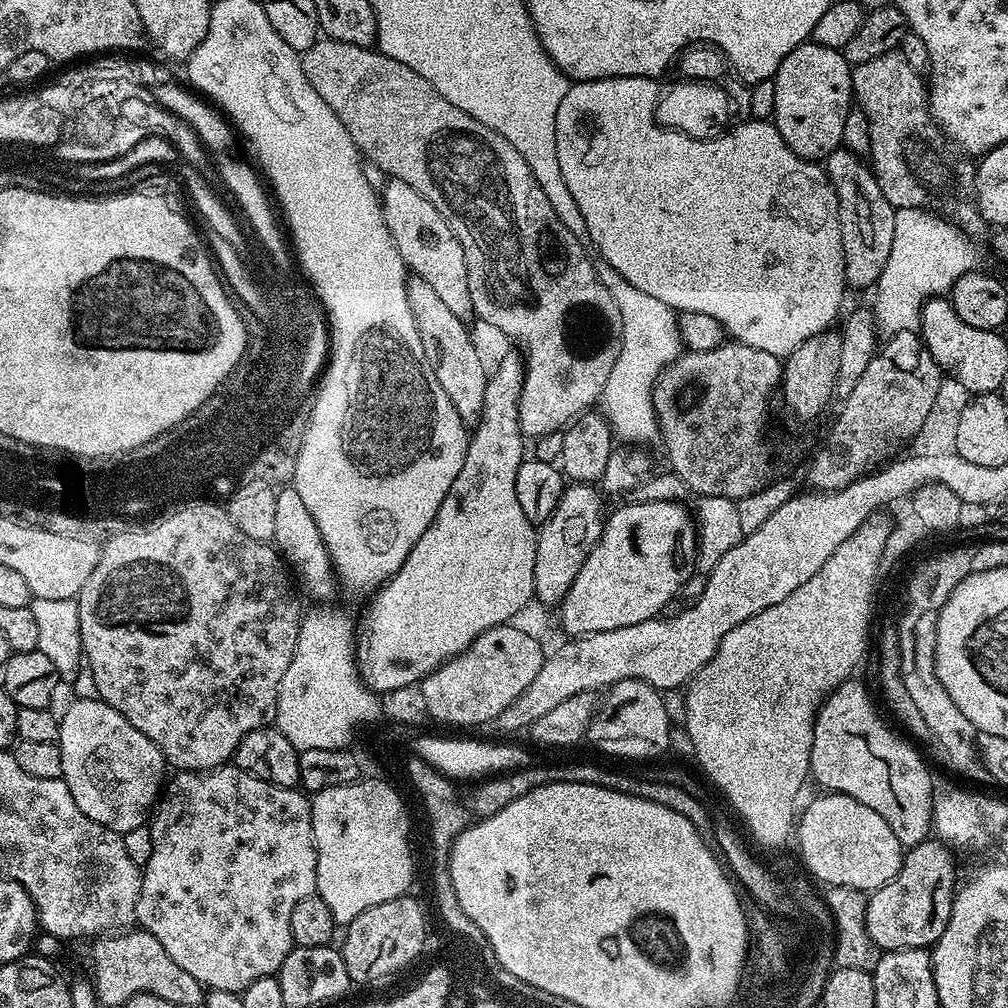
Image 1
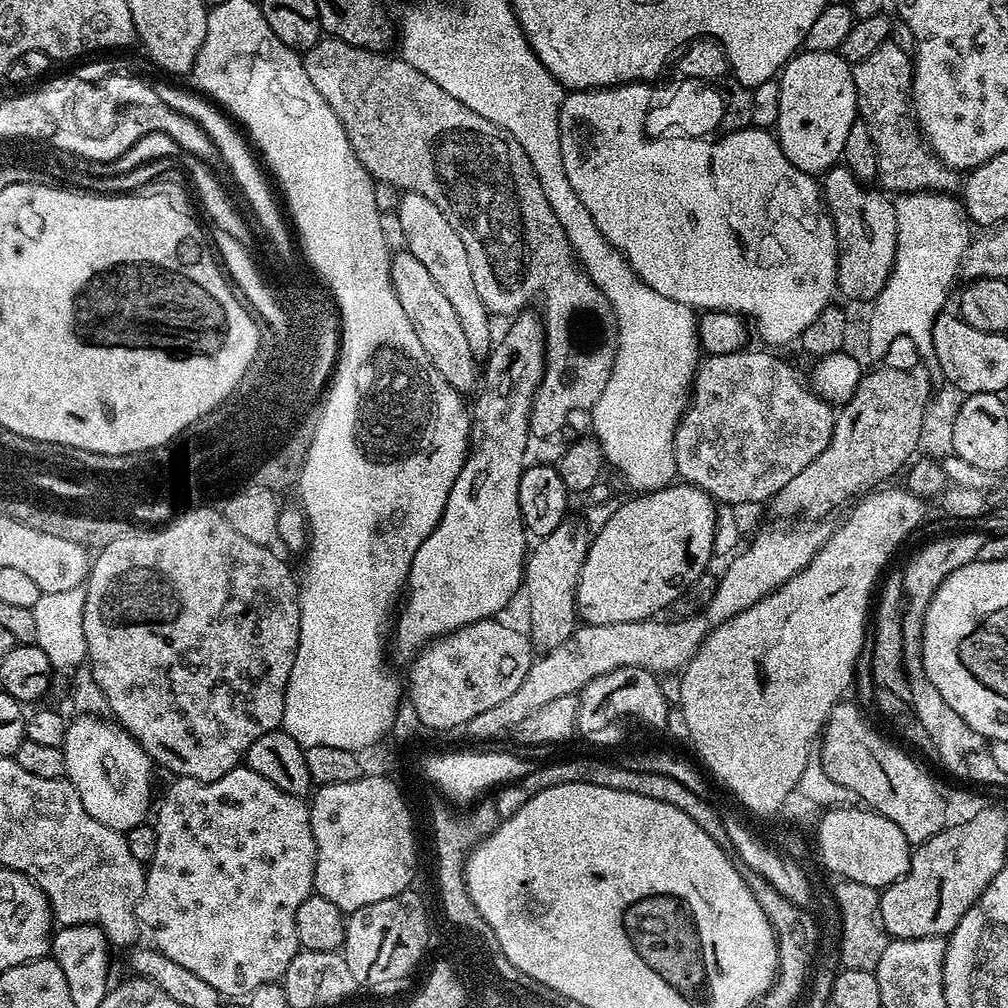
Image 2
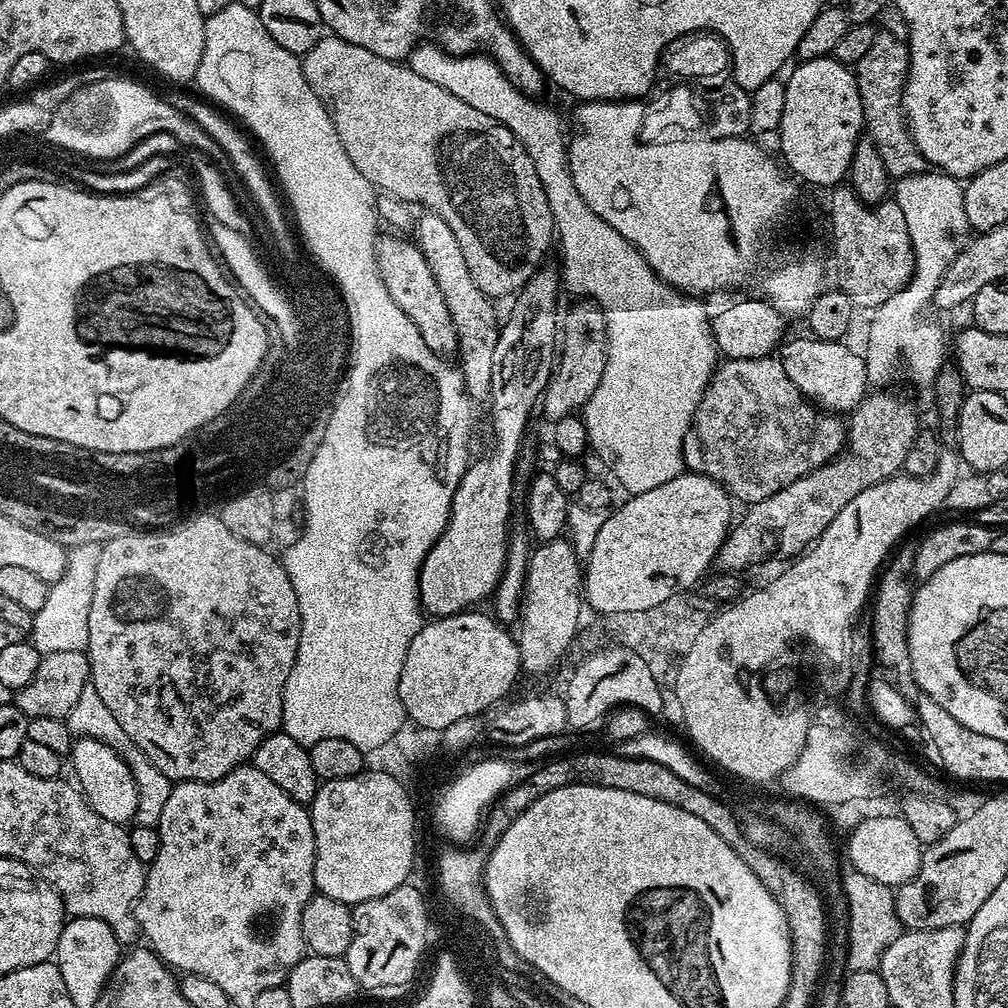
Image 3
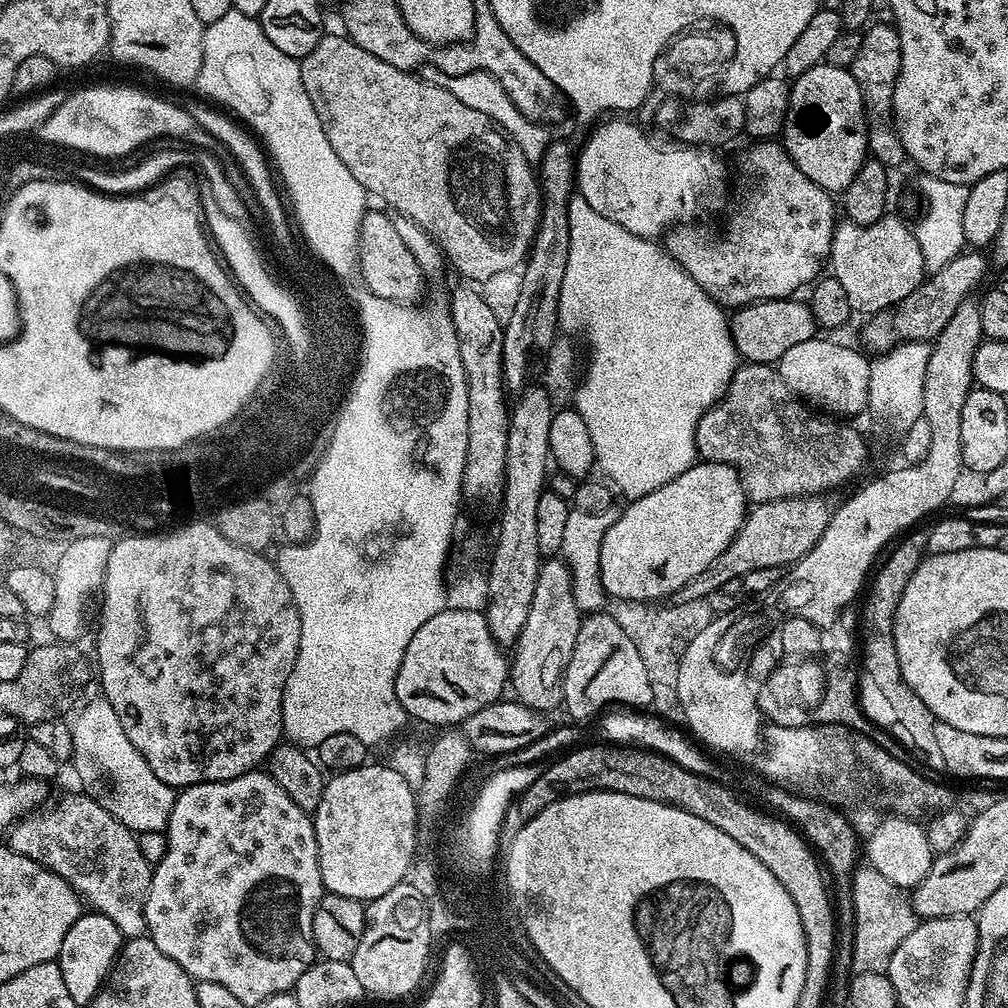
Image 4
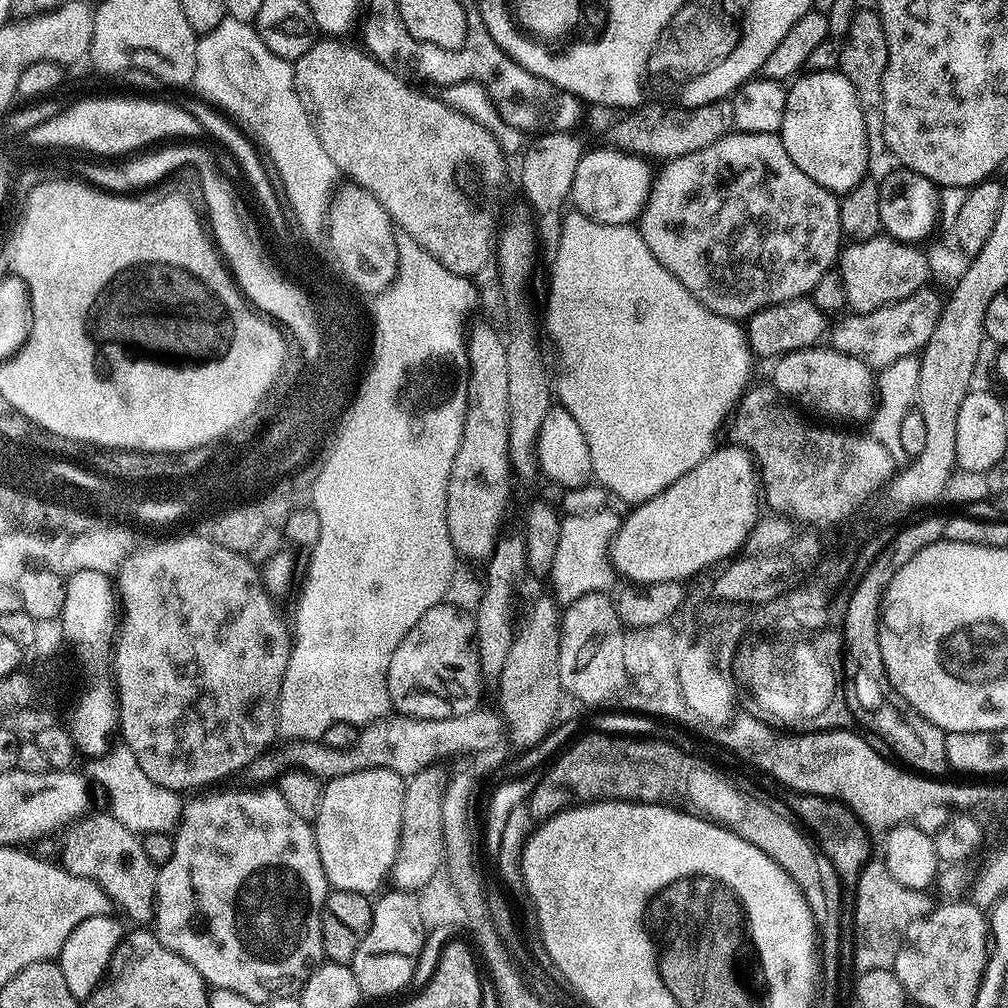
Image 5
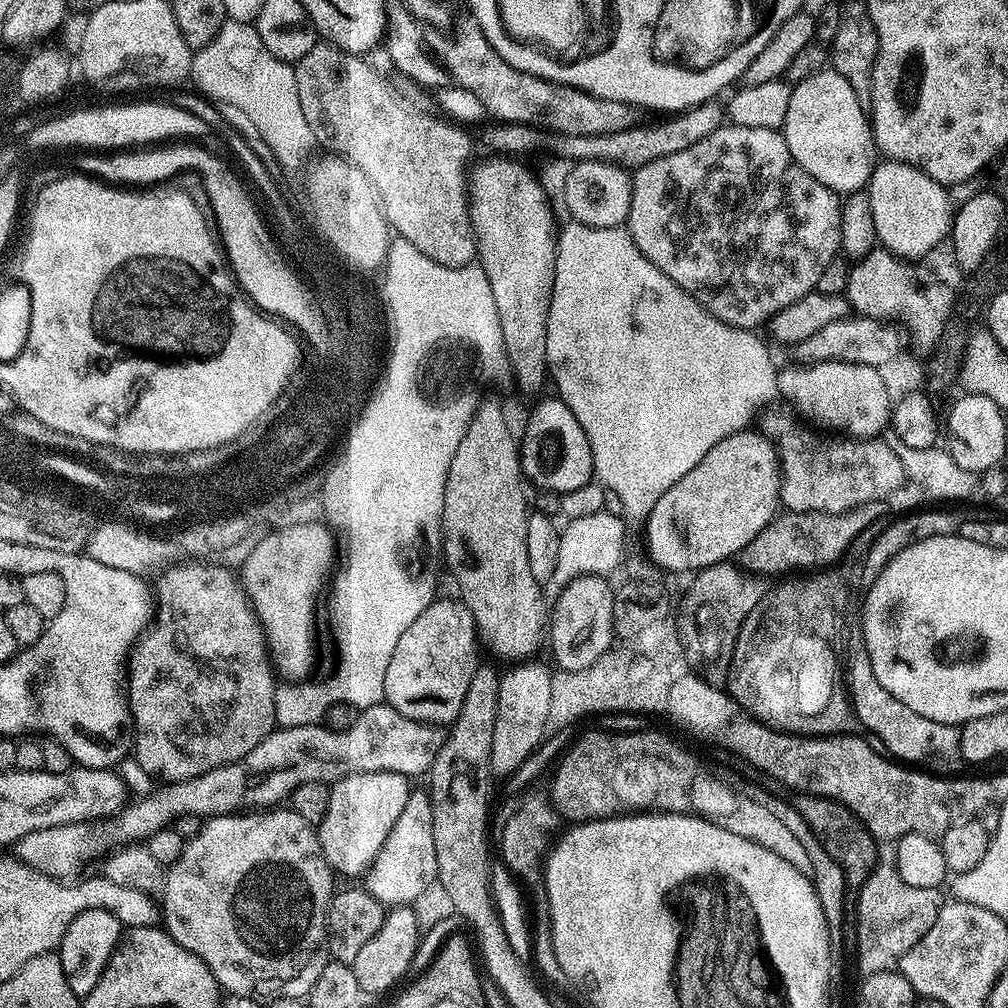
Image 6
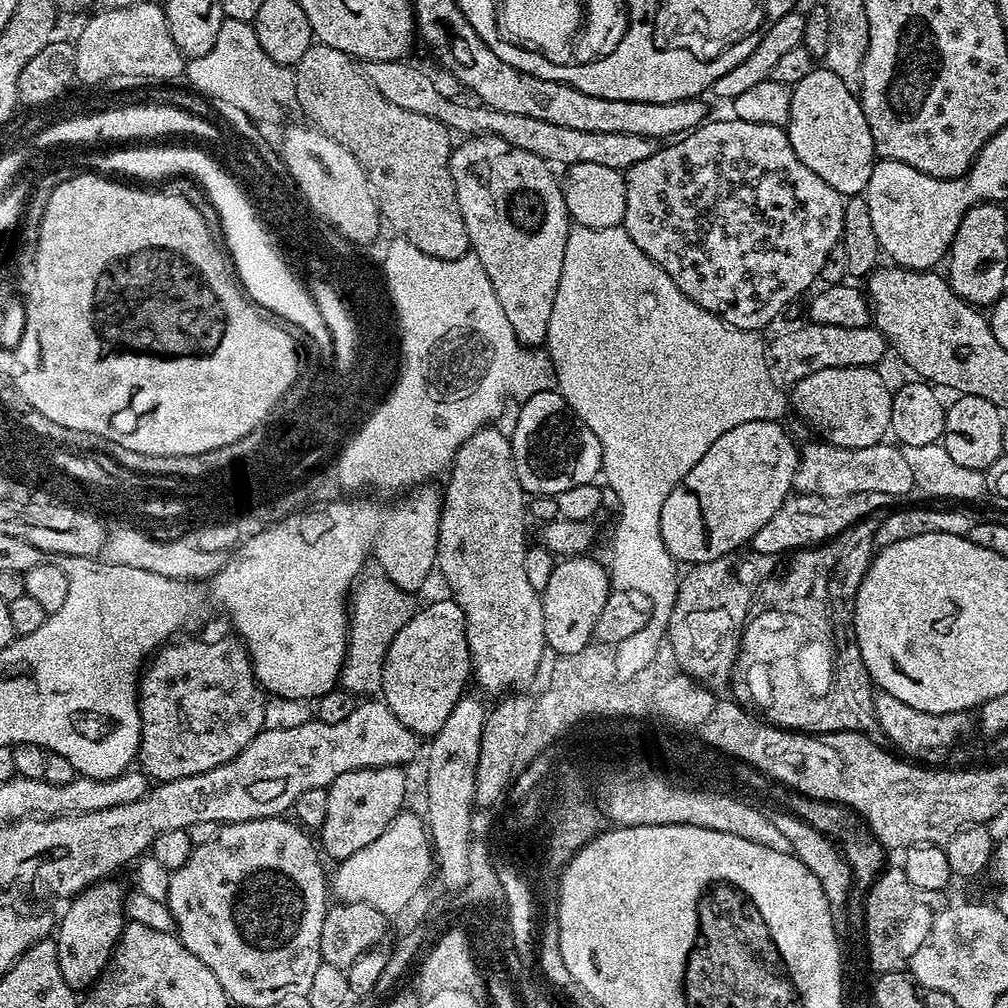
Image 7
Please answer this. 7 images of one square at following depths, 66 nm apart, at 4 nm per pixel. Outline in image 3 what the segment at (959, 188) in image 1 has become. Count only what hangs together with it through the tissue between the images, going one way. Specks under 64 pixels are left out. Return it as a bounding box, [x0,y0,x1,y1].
[854,31,926,177]

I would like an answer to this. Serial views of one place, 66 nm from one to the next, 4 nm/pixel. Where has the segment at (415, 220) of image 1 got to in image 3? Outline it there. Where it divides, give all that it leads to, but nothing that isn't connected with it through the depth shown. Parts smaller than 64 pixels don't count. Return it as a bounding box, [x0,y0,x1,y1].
[414,211,501,397]

